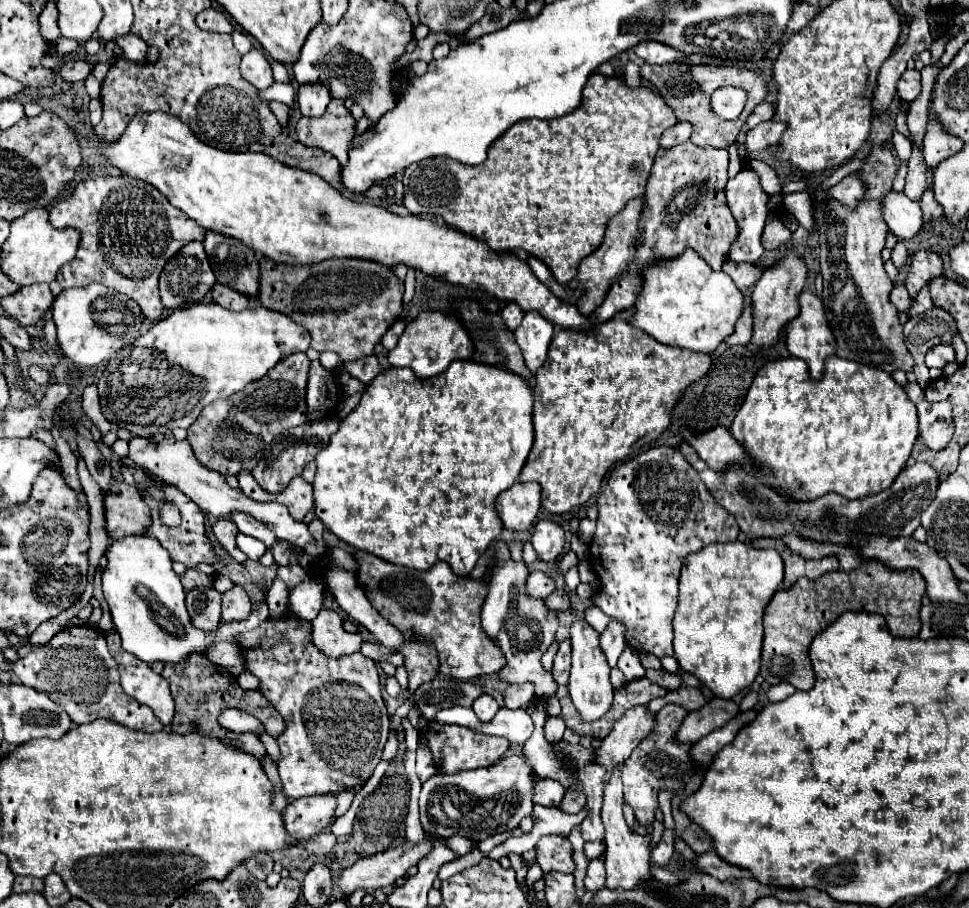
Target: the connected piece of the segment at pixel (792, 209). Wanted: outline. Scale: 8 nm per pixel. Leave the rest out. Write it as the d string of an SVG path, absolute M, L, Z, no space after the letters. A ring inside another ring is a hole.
M796 191L796 193L784 193L782 195L784 209L812 235L816 233L816 223L812 219L812 203L808 191Z

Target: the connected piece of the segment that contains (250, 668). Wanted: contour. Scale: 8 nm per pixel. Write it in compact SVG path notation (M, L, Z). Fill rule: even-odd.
M286 611L278 619L266 619L260 623L260 627L246 631L238 639L246 671L258 677L258 691L272 703L286 723L286 729L276 737L276 741L280 747L278 773L282 779L282 791L288 799L322 793L338 795L344 789L366 783L374 767L380 763L380 755L390 731L390 719L380 693L376 663L362 653L342 655L342 659L326 657L324 651L312 647L310 627L310 623L296 623L296 619L288 619Z

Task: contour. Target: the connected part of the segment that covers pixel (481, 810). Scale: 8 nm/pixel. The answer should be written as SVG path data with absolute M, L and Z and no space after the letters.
M524 755L504 757L492 767L460 771L454 775L438 773L430 777L420 791L420 821L426 831L442 837L464 835L472 839L486 839L504 831L512 831L526 815L532 815L534 769Z

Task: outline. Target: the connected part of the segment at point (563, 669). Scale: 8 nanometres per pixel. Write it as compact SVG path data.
M562 641L558 647L558 653L554 657L554 669L552 675L558 685L568 685L568 673L570 673L570 641Z

